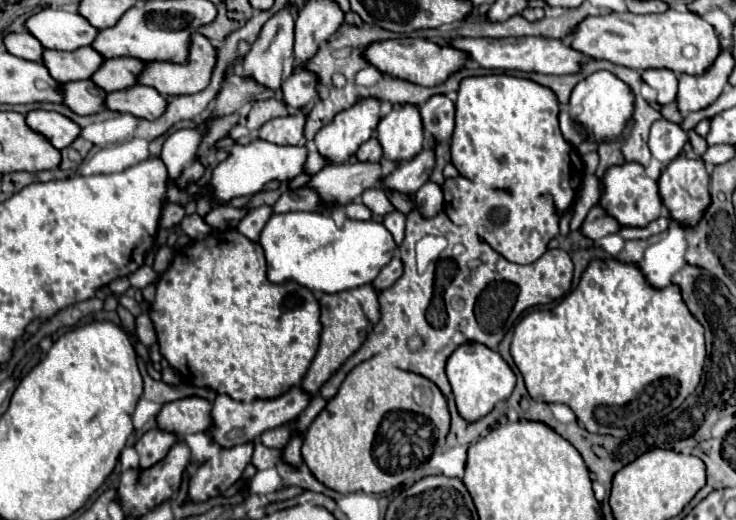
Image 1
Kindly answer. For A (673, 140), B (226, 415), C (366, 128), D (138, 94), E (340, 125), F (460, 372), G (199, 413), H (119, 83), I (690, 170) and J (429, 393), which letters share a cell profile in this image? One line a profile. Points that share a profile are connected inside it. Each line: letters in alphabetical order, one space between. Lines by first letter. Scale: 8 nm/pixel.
A
B
C E
D
F
G
H
I
J

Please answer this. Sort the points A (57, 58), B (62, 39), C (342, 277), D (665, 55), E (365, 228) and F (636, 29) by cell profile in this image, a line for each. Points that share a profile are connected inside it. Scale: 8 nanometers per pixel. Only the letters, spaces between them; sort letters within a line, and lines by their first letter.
A
B
C E
D F

